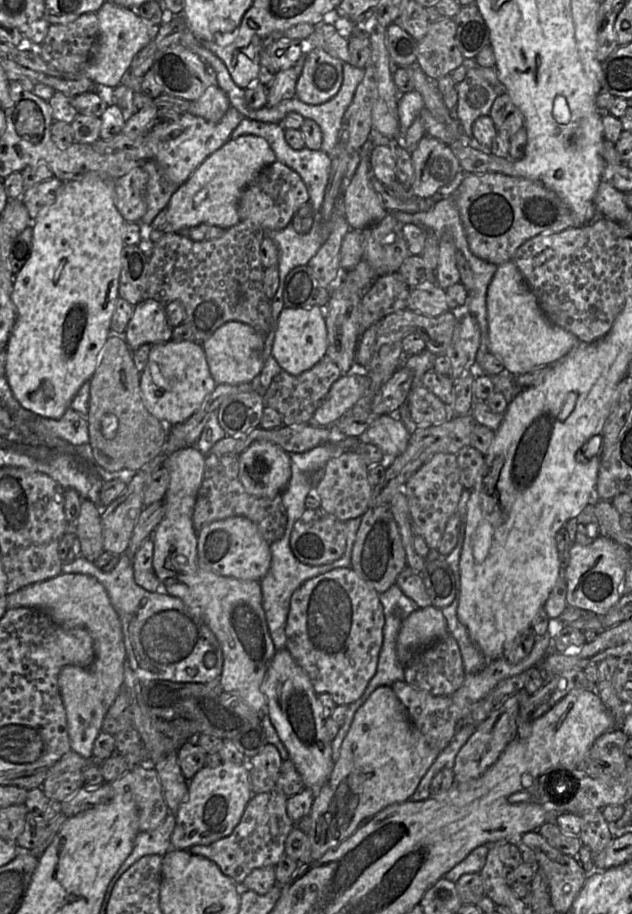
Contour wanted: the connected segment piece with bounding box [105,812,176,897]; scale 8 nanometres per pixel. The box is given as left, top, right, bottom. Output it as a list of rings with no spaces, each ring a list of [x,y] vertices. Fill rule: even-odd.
[[[169,812],[168,815],[167,815],[167,817],[165,818],[165,820],[164,820],[157,828],[155,828],[154,830],[151,830],[151,831],[139,832],[139,833],[137,834],[137,836],[136,836],[136,838],[135,838],[135,840],[134,840],[134,847],[133,847],[133,850],[132,850],[131,854],[130,854],[130,855],[127,857],[127,859],[123,862],[123,864],[121,865],[121,867],[119,868],[119,870],[116,872],[116,874],[114,875],[114,877],[112,878],[112,880],[110,881],[110,883],[109,883],[109,885],[108,885],[108,887],[107,887],[106,893],[105,893],[105,897],[106,897],[106,895],[107,895],[107,891],[108,891],[108,889],[109,889],[110,884],[115,884],[115,883],[117,882],[117,880],[122,876],[122,874],[123,874],[132,864],[134,864],[136,861],[138,861],[140,858],[142,858],[142,857],[145,856],[145,855],[151,855],[151,854],[164,856],[164,855],[172,848],[172,846],[171,846],[171,835],[172,835],[172,833],[173,833],[173,831],[174,831],[175,826],[176,826],[176,816],[175,816],[174,813]]]

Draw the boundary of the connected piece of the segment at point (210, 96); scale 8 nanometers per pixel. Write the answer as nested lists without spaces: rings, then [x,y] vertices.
[[[209,86],[197,100],[192,101],[189,113],[217,123],[231,107],[227,94],[218,86]]]

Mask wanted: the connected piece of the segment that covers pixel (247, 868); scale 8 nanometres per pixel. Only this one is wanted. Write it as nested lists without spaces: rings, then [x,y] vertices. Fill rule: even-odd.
[[[277,787],[268,792],[253,794],[240,822],[229,836],[209,845],[194,845],[188,851],[212,860],[223,874],[240,886],[252,870],[276,866],[285,855],[286,838],[295,826],[287,814],[287,799],[288,796]]]

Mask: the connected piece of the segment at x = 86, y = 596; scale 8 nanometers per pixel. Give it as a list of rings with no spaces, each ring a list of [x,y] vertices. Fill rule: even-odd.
[[[62,573],[7,595],[7,610],[22,607],[40,609],[66,629],[84,628],[93,639],[93,663],[86,668],[65,666],[58,675],[71,750],[84,758],[93,757],[93,745],[102,732],[103,719],[123,686],[126,648],[119,616],[105,587],[95,578],[84,574]]]

